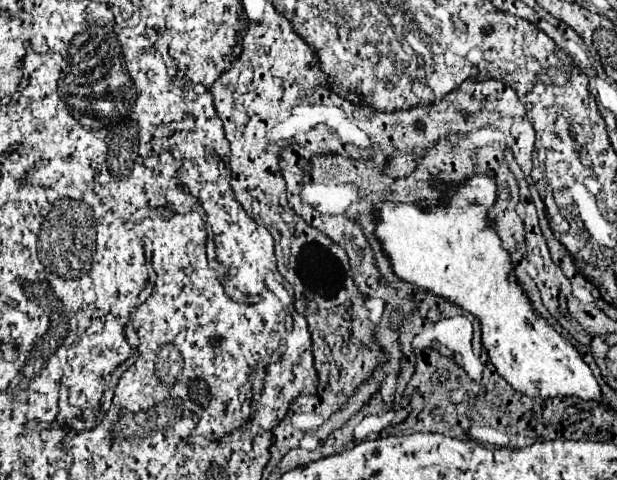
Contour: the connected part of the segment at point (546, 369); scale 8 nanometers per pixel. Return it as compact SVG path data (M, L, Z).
M474 175L466 183L456 185L448 191L448 203L444 207L436 205L430 209L422 209L410 203L390 203L390 201L378 203L376 235L382 241L386 253L390 255L392 269L400 279L416 285L418 289L446 297L480 319L482 343L490 355L492 365L516 391L542 399L558 395L600 399L600 387L590 367L584 363L580 353L546 323L546 319L534 313L532 305L528 303L528 297L524 295L522 287L514 277L510 255L500 247L500 239L494 227L486 227L486 207L492 205L494 201L496 201L496 183L488 175Z

